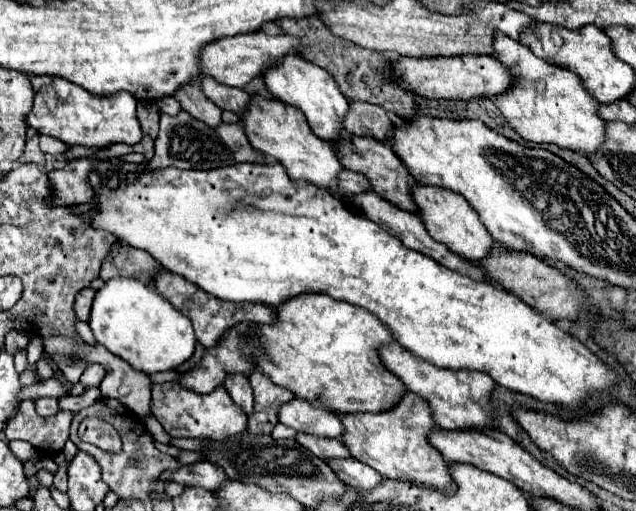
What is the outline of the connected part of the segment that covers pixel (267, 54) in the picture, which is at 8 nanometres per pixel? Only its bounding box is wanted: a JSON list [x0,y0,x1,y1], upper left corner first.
[199,31,299,89]

